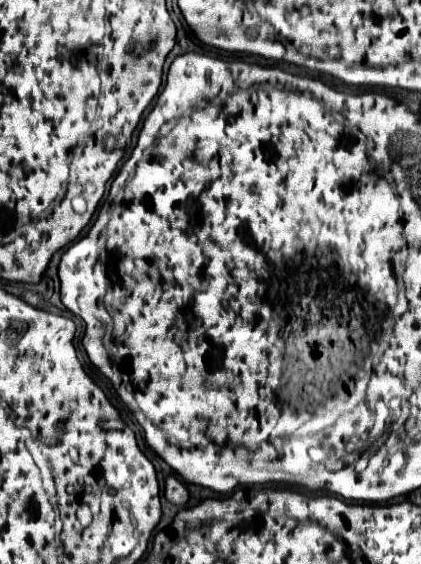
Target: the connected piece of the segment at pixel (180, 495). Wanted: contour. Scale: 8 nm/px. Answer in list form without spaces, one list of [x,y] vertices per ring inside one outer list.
[[[171,475],[165,481],[165,497],[167,497],[167,501],[183,507],[187,503],[187,499],[189,499],[189,491],[175,475]]]

